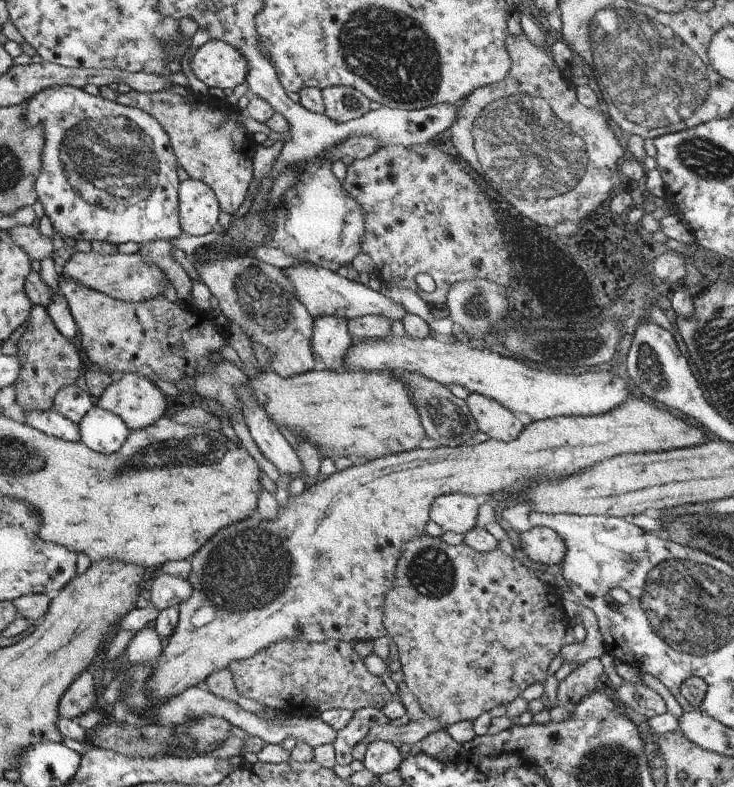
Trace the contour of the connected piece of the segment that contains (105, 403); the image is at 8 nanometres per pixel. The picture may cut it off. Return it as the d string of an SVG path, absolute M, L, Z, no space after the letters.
M123 373L119 380L113 381L95 400L95 406L119 416L130 431L151 426L165 415L169 404L170 401L161 394L159 388L152 381L143 377L139 378L137 373Z

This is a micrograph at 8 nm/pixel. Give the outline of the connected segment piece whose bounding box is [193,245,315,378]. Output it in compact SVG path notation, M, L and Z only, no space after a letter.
M207 247L194 250L194 258L199 262L194 262L193 269L207 286L210 295L217 299L226 321L234 322L243 330L243 334L253 342L253 349L261 344L271 354L266 370L275 372L281 378L311 371L314 358L309 340L315 320L297 300L291 282L281 274L281 269L245 255L229 254L227 258L217 258Z

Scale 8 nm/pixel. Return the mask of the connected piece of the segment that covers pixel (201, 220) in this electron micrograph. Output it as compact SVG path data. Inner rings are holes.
M200 180L178 183L178 220L182 232L191 236L207 234L218 227L219 207L213 191Z

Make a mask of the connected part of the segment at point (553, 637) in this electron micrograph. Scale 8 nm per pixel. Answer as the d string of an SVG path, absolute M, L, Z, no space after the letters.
M423 534L415 540L409 540L403 544L402 553L395 564L395 580L393 586L385 596L384 605L384 628L386 637L396 644L400 670L403 673L400 686L409 691L419 708L431 720L437 723L438 728L446 729L448 726L459 721L473 721L483 712L489 712L497 706L506 706L518 697L529 684L534 682L543 683L547 678L547 666L551 659L556 656L563 646L565 636L565 624L568 619L563 612L561 594L558 590L547 583L543 583L533 574L533 568L525 567L518 559L511 557L500 549L489 552L477 552L469 546L460 543L449 545L440 537L431 537Z

